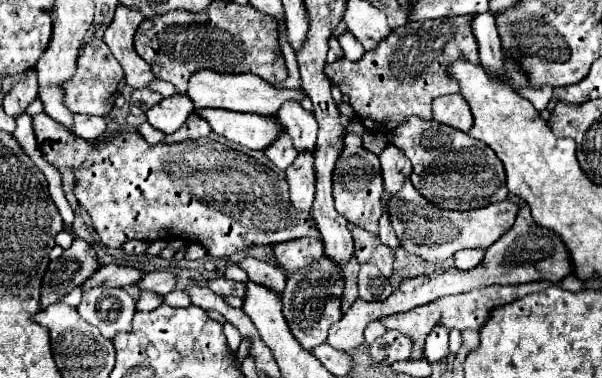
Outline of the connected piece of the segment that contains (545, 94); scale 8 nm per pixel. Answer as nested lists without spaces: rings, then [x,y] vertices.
[[[544,85],[544,87],[520,87],[518,93],[522,97],[526,97],[528,101],[534,103],[534,107],[538,107],[540,111],[548,107],[550,99],[552,99],[552,87]]]

